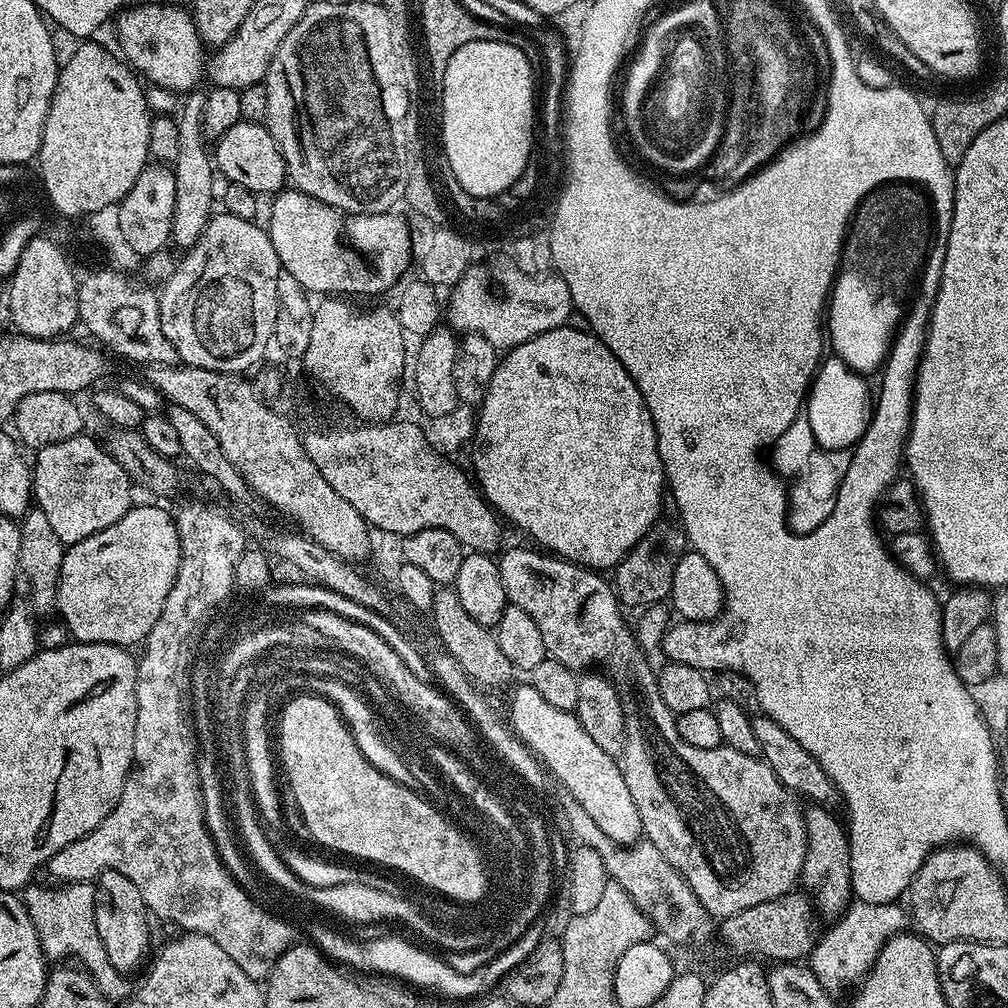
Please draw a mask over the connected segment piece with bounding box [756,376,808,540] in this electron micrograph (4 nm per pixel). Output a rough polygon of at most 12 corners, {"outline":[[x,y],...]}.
{"outline":[[808,376],[760,468],[784,492],[792,540],[808,540]]}

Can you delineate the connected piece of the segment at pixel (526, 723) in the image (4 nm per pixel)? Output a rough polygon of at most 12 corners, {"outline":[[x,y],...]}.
{"outline":[[531,683],[508,704],[521,743],[608,838],[644,827],[617,757]]}

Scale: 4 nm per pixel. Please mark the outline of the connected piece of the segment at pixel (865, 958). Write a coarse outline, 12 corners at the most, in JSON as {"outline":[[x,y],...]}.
{"outline":[[851,901],[808,967],[832,994],[905,929],[897,903]]}

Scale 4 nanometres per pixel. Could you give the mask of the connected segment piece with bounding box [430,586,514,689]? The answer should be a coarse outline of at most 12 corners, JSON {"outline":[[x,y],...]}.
{"outline":[[437,587],[430,619],[473,682],[500,688],[512,663],[491,627]]}

